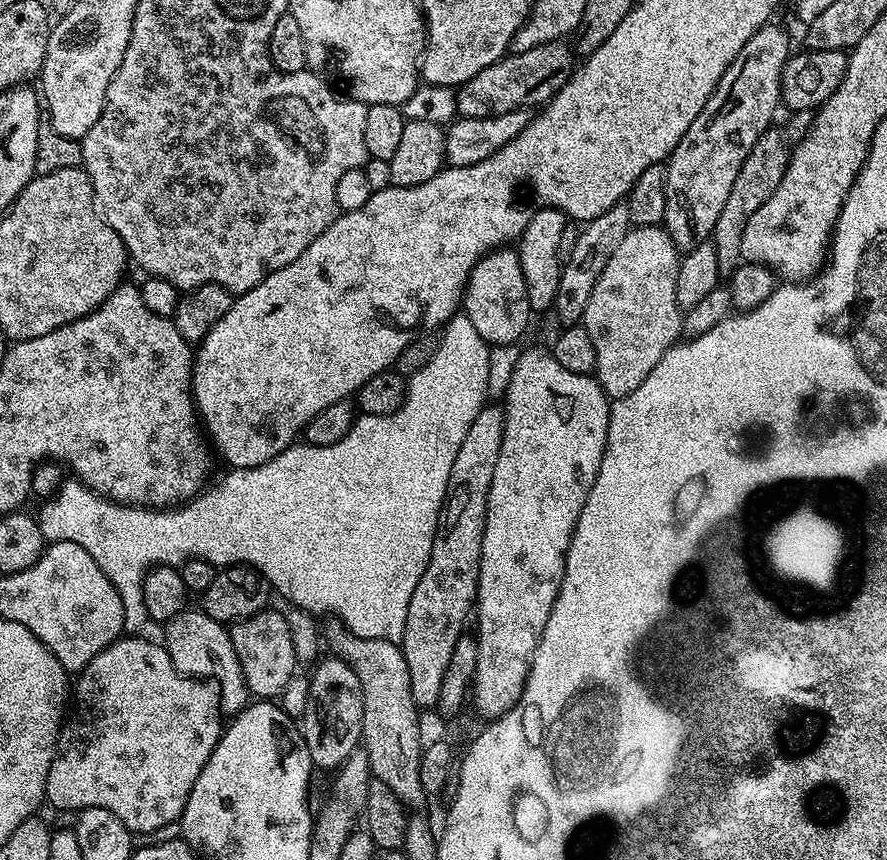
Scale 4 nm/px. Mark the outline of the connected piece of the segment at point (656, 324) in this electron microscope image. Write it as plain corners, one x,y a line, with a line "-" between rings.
658,224
641,228
632,226
629,227
626,238
622,238
618,250
610,254
610,262
606,262
602,278
594,282
594,290
590,290
590,302
586,302
582,323
586,334
590,334
590,339
594,342
594,378
602,386
609,401
615,402
626,394
634,394
634,390
646,382
646,374
650,374
650,370
654,370
654,366
658,366
658,362
662,362
664,355
672,349
672,345
681,339
684,317
675,289
681,257
667,228

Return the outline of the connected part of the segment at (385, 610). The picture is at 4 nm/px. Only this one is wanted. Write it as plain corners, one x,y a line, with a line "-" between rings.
457,314
443,325
442,335
440,336
440,345
434,354
434,358
430,358
430,362
426,362
426,366
422,366
422,370
418,370
413,376
407,377
408,393
402,402
402,406
396,412
390,413
388,416
366,416
363,414
357,415
352,421
352,428
344,435
341,440
334,442
330,446
318,446
317,444
309,444
307,442
293,442
286,450
282,450
282,454
278,454
274,458
270,458
266,462
262,462
253,468
234,468
231,469
216,485
213,483
207,490
201,491
200,495
181,503
179,506
171,508
138,508
134,504
115,504
113,500
108,500
105,496
100,496
96,492
92,492
86,488
82,481
75,478
65,479
60,488
53,496
47,497
43,501
44,504
38,511
38,519
40,521
40,529
44,535
45,541
55,542
58,540
69,540
70,542
78,542
78,546
82,546
82,550
86,550
86,554
90,554
90,558
94,558
94,562
98,562
98,566
102,566
102,574
106,574
106,578
110,578
110,582
118,590
118,598
122,598
122,618
124,619
124,632
128,634
136,634
141,630
140,627
144,623
149,623
150,617
146,606
144,605
144,578
148,575
149,571
157,566
179,566
188,560
205,560
217,566
247,566
255,568
269,585
280,596
285,596
289,601
287,602
291,607
301,608
313,614
321,614
325,612
325,617
332,618
337,615
336,608
380,608
380,628
378,628
378,635
383,640
394,640
397,642
403,641
404,631
406,630
406,610
410,606
410,598
414,594
414,586
418,586
418,582
422,578
422,574
426,570
426,566
430,562
430,554
432,553
432,543
436,537
436,530
440,526
440,517
444,511
444,502
448,498
448,483
450,482
450,470
454,470
454,458
458,458
458,449
462,447
462,438
466,438
466,430
470,430
470,426
474,423
474,418
478,418
478,414
484,409
486,401
489,399
488,394
488,379
490,378
490,358
488,357
488,349
490,345
482,338
482,334
478,334
478,330
474,327
474,322
470,322
470,318
466,314

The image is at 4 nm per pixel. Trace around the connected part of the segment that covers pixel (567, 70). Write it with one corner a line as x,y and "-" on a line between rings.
559,40
534,46
534,50
505,54
501,60
494,62
494,66
486,66
486,70
474,74
470,82
455,89
457,113
463,118
490,118
510,114
510,110
515,108
532,110
543,106
572,75
572,60
574,53
571,47

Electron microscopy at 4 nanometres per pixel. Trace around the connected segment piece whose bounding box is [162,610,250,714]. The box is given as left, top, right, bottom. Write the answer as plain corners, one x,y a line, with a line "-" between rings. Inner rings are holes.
185,610
179,612
173,620
167,621
165,628
168,629
164,632
162,643
170,654
170,662
174,662
183,676
217,685
221,713
235,714
248,707
250,693
244,681
242,666
238,662
238,654
234,654
231,631
225,625
210,618
210,614
205,612

